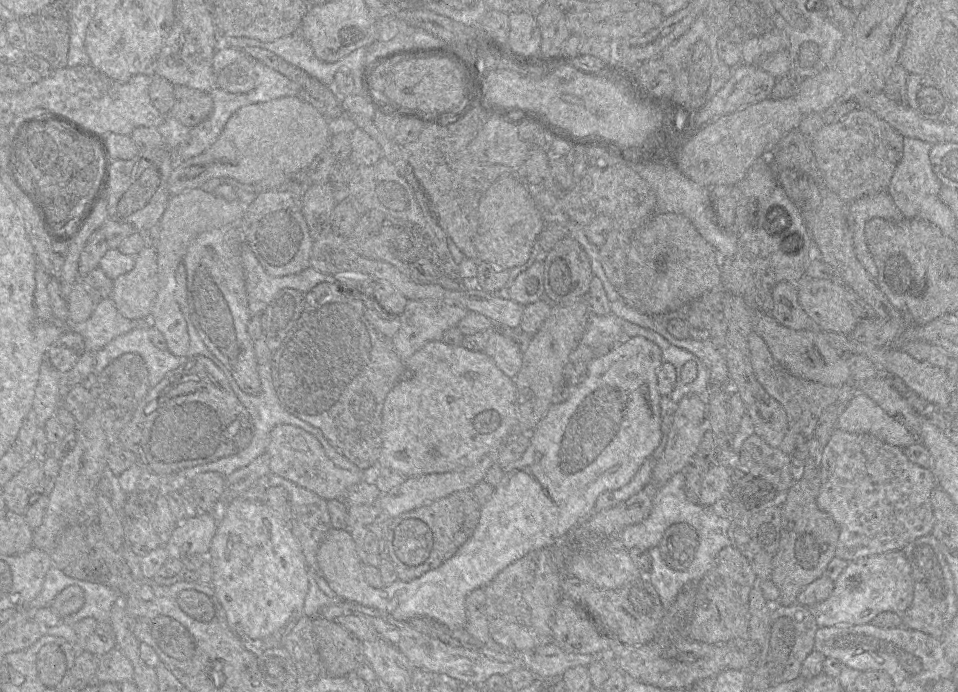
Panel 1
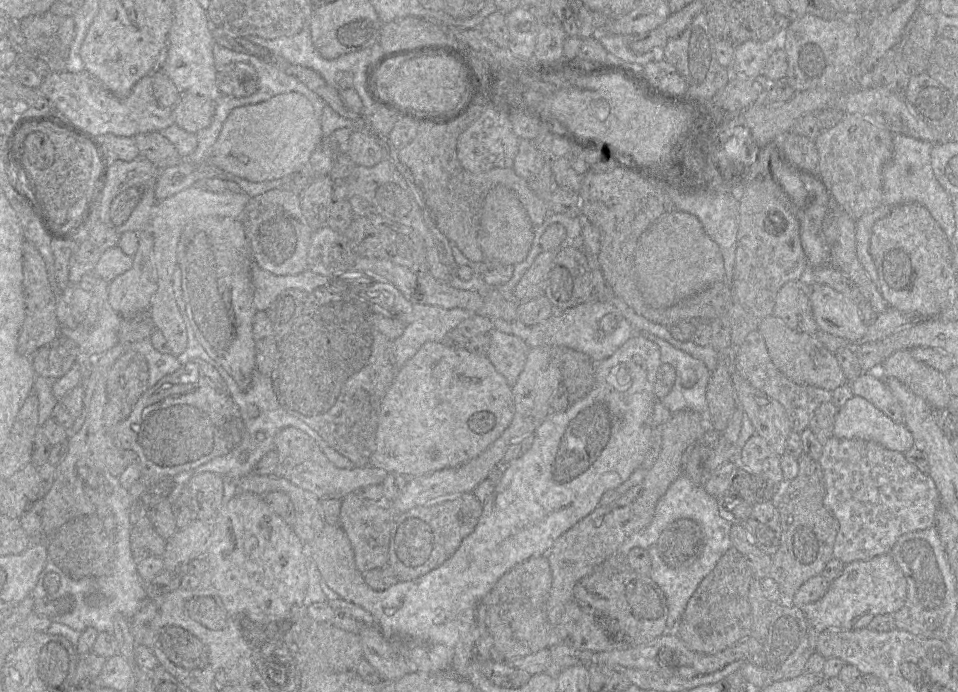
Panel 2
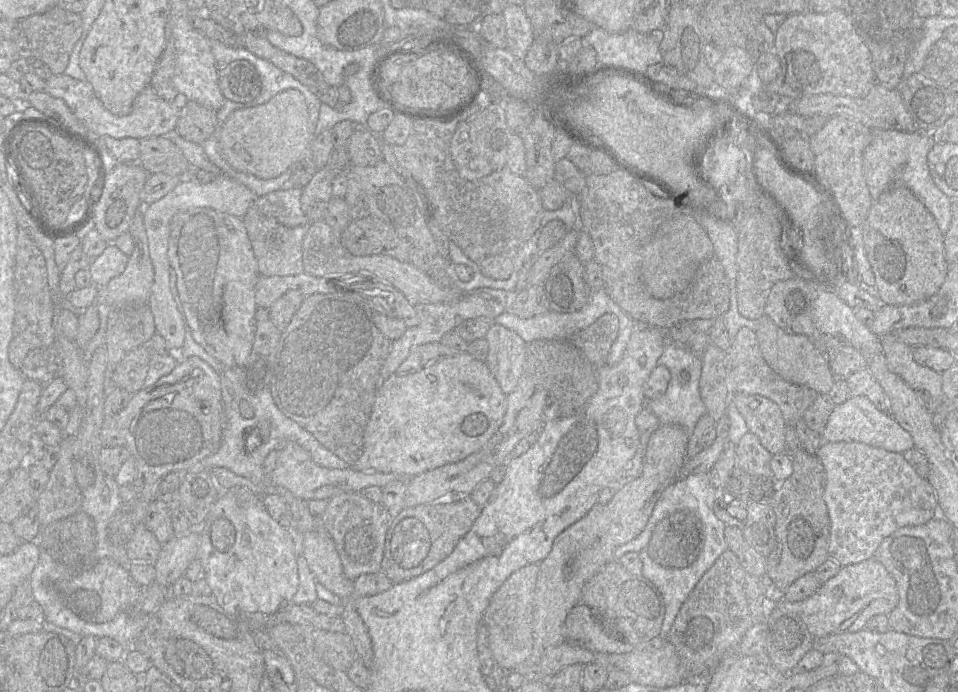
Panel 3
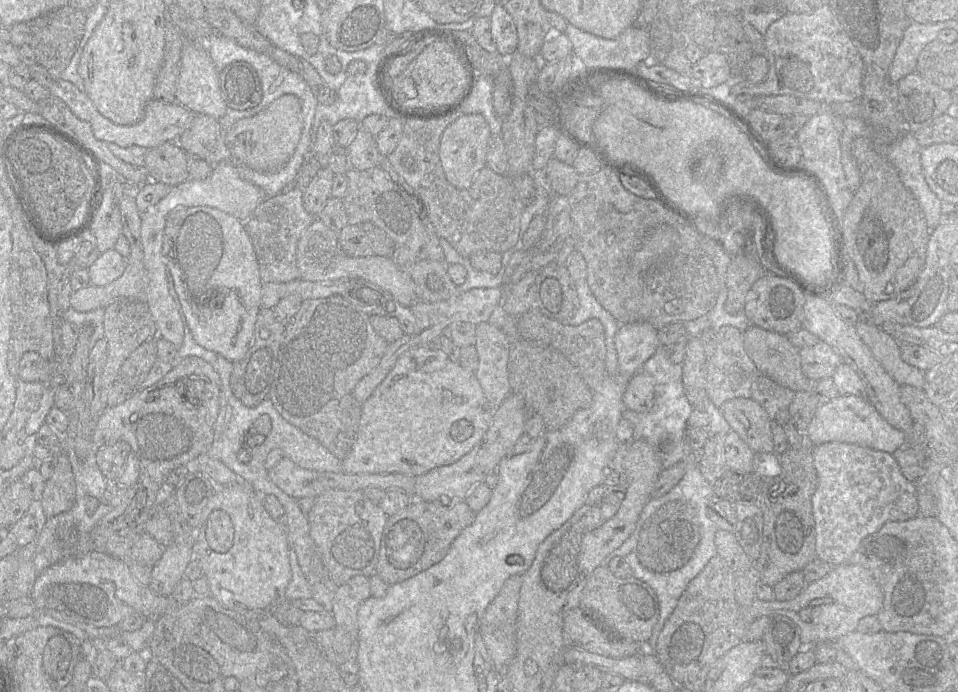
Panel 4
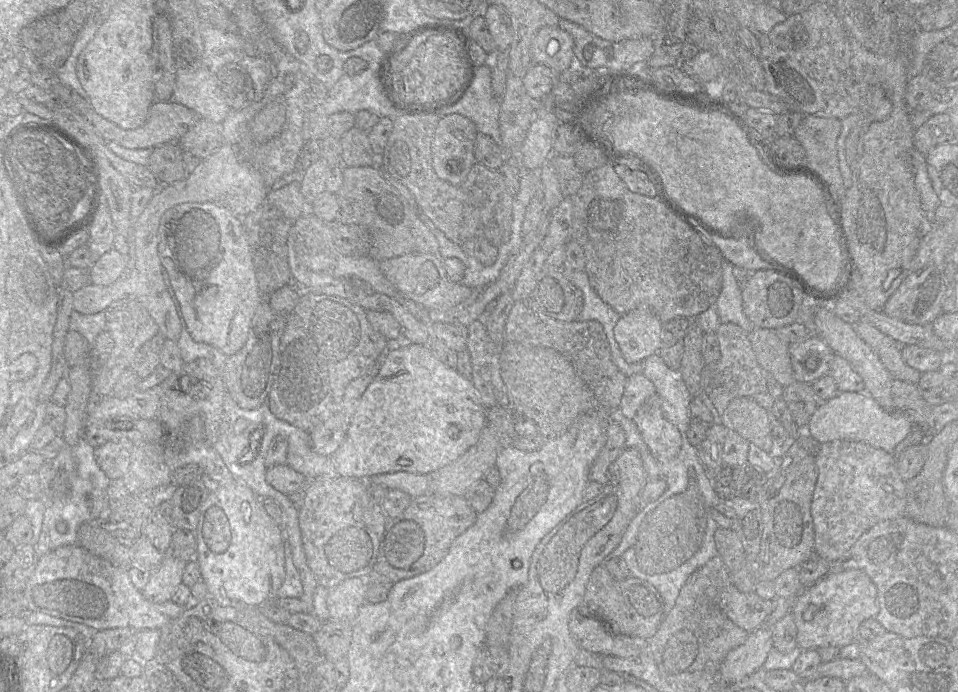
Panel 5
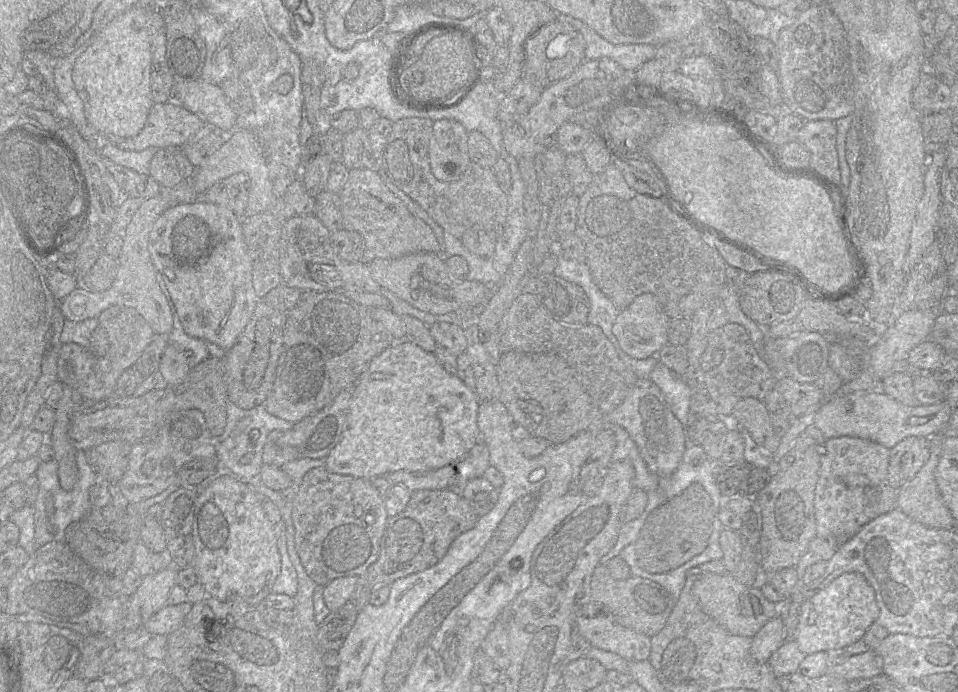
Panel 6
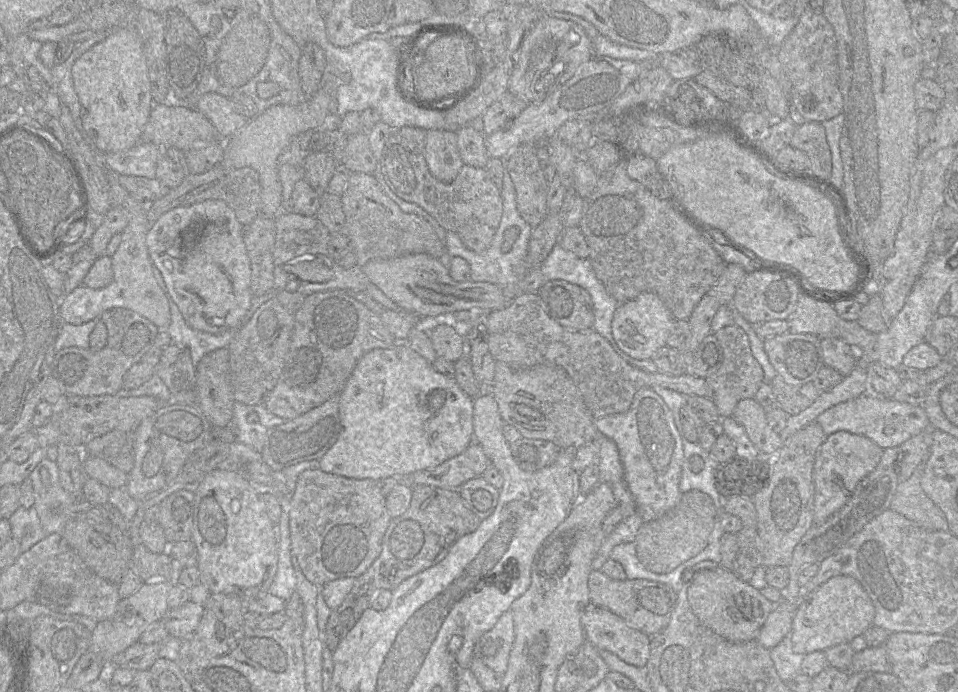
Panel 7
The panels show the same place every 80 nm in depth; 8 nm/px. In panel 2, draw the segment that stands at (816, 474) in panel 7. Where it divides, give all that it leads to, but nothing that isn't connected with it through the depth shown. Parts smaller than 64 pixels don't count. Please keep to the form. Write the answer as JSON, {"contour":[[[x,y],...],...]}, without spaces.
{"contour":[[[831,436],[824,444],[820,459],[824,474],[825,496],[824,504],[830,509],[839,523],[839,529],[834,542],[833,556],[845,565],[857,560],[870,560],[876,556],[888,554],[897,539],[908,532],[924,530],[934,525],[935,513],[940,507],[939,493],[934,481],[928,474],[922,473],[915,465],[909,463],[904,453],[889,450],[882,445],[865,439],[844,439]]]}

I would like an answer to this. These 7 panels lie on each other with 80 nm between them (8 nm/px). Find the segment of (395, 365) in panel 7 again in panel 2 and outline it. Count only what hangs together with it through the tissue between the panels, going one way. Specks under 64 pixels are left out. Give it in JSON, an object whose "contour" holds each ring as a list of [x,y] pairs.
{"contour":[[[425,342],[419,350],[398,368],[396,376],[382,399],[376,431],[376,446],[370,456],[369,465],[386,471],[413,478],[444,468],[456,467],[468,462],[486,450],[510,425],[514,415],[512,387],[493,366],[486,355],[478,355],[466,348],[453,348],[443,342]]]}

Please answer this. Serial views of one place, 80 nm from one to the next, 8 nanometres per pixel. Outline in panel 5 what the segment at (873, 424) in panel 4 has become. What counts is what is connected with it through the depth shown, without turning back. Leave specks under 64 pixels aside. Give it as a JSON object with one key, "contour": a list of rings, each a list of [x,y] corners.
{"contour":[[[839,392],[826,402],[820,402],[808,422],[805,432],[823,444],[834,440],[848,440],[863,442],[872,447],[879,448],[893,454],[896,446],[910,433],[914,427],[913,422],[901,411],[887,411],[883,409],[874,398],[866,392]]]}

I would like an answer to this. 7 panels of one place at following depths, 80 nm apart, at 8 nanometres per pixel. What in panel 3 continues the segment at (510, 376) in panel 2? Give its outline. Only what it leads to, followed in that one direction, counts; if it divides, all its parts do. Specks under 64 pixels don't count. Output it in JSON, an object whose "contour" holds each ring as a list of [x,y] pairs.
{"contour":[[[496,323],[491,324],[485,339],[488,342],[485,363],[507,395],[525,373],[527,343],[514,331]]]}

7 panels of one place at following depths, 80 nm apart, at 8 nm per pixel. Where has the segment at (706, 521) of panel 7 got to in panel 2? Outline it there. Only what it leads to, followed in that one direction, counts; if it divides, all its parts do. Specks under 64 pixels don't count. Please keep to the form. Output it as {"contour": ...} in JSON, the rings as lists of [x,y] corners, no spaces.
{"contour":[[[688,518],[670,523],[655,545],[664,563],[672,569],[686,569],[700,556],[703,532],[700,525]]]}

